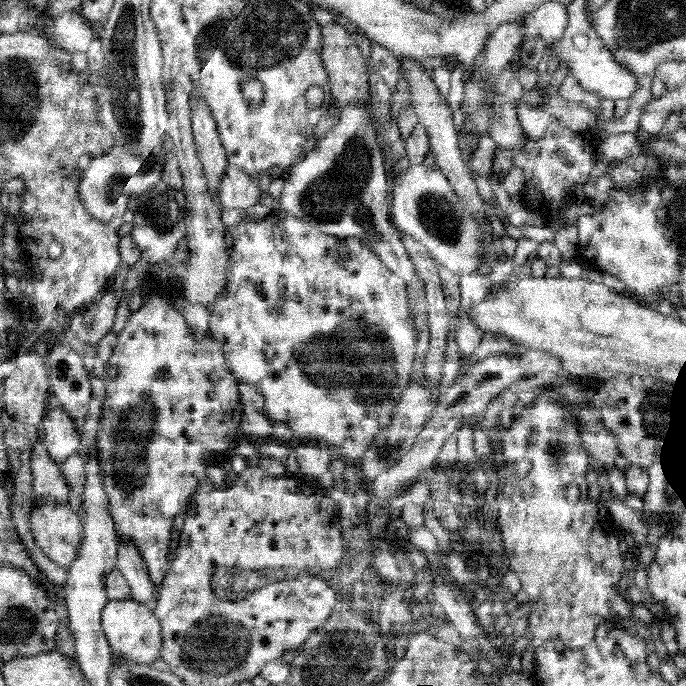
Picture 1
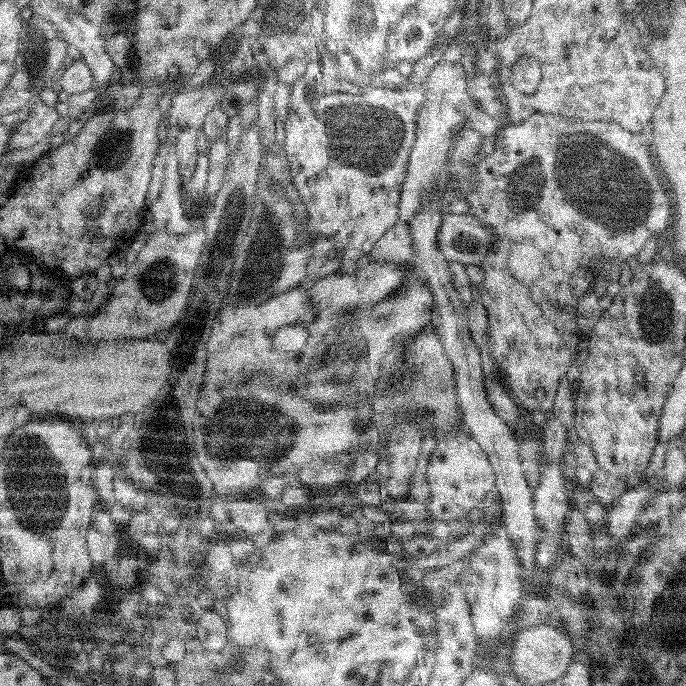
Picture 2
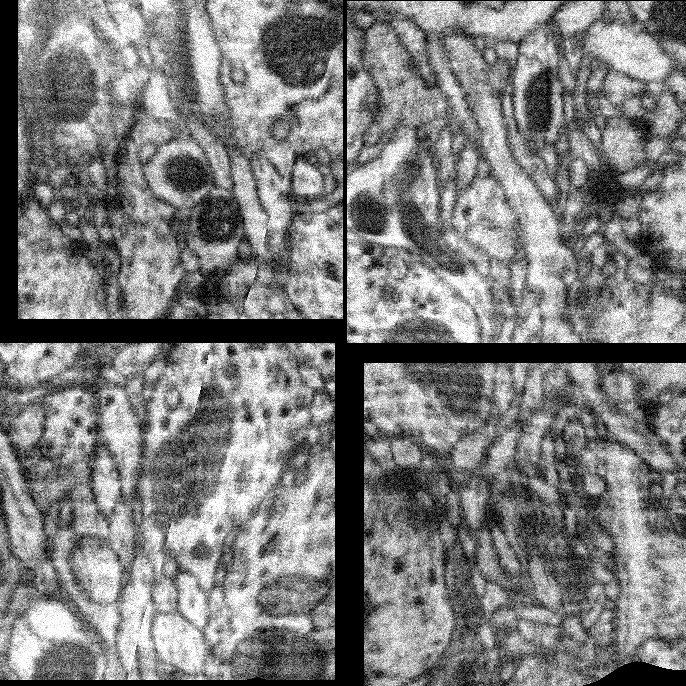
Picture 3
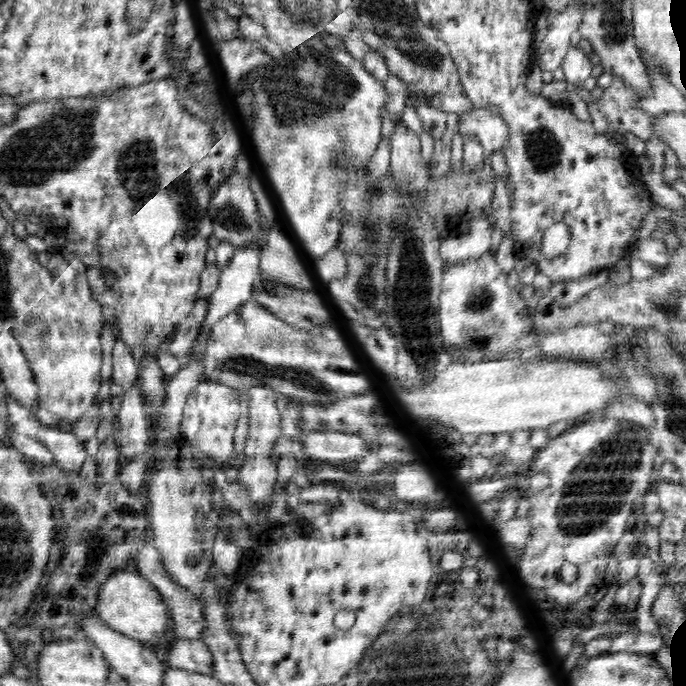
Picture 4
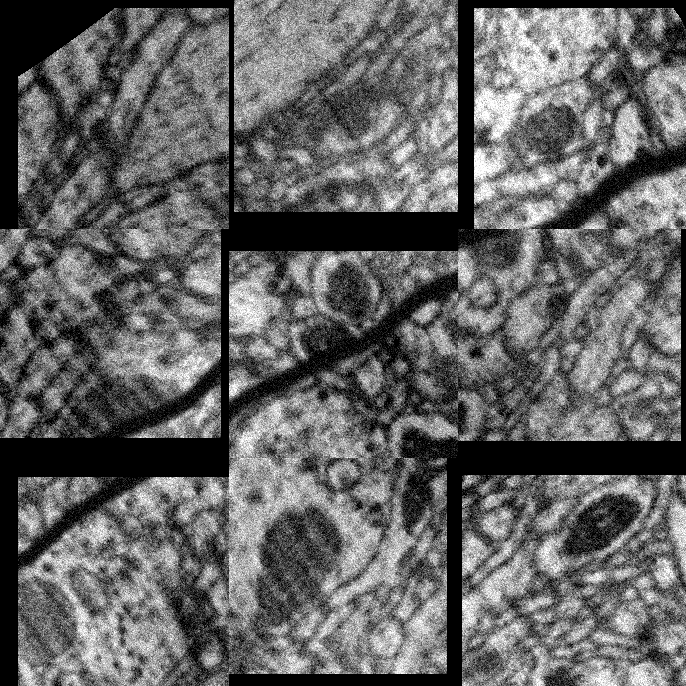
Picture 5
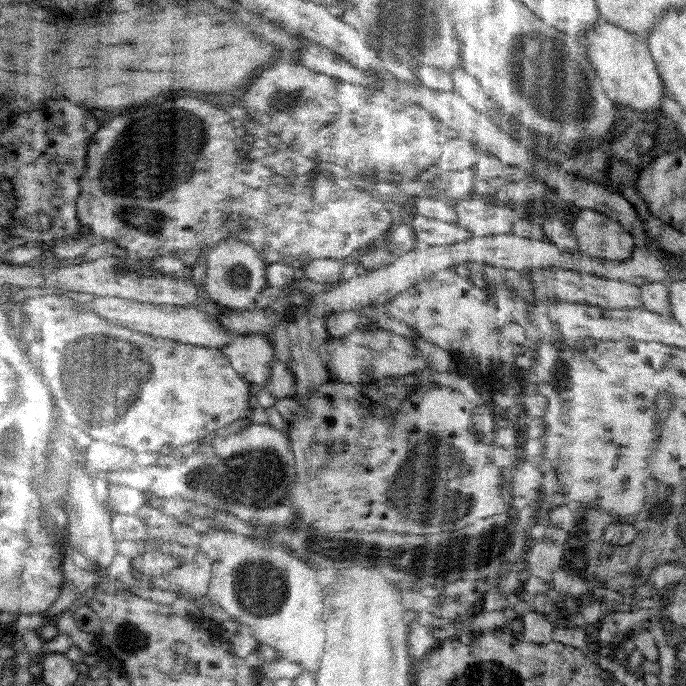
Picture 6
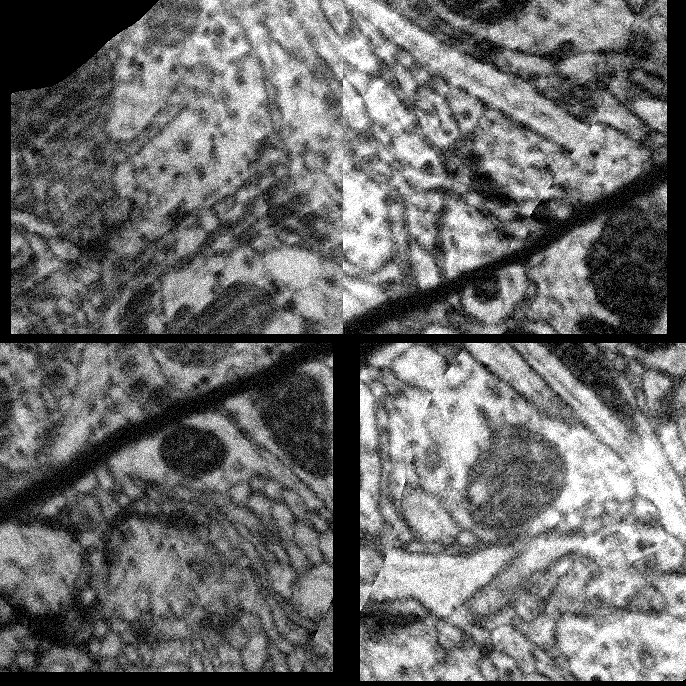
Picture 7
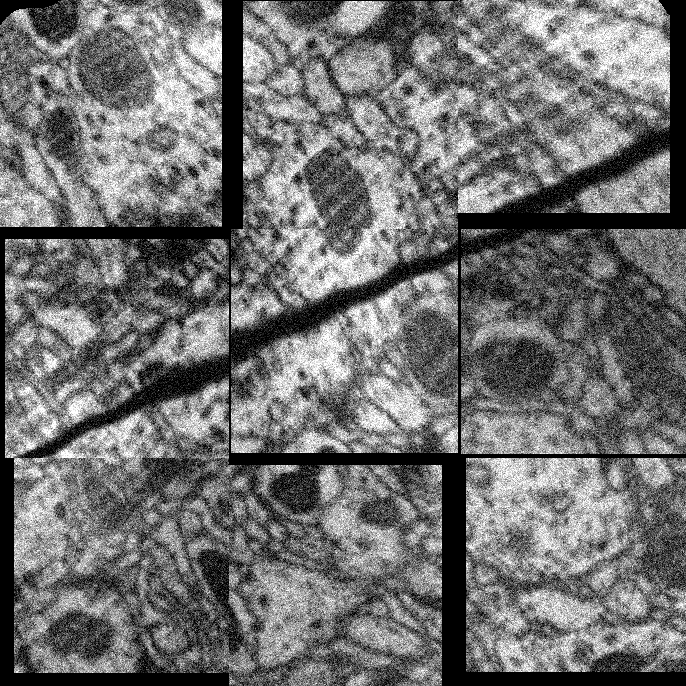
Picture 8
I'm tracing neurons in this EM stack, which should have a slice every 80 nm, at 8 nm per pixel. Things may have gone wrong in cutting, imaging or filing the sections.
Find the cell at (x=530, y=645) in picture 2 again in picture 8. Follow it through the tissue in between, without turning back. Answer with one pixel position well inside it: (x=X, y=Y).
(x=358, y=68)

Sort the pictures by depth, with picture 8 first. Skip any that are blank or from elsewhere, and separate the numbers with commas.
8, 5, 3, 1, 7, 6, 2, 4

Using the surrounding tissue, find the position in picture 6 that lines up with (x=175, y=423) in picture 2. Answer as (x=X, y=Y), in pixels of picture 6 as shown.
(x=415, y=549)

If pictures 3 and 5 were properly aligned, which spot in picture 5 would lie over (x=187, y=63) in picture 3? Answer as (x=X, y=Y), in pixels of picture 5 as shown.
(x=453, y=199)

